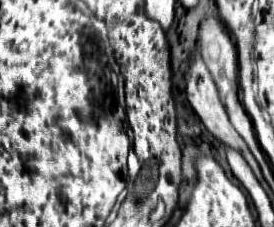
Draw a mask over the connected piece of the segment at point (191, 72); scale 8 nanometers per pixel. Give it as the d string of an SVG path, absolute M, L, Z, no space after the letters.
M194 51L190 69L186 73L186 93L188 93L188 101L192 105L192 109L196 111L196 115L200 117L200 121L204 123L204 127L224 145L228 145L230 149L242 153L242 141L240 137L236 137L236 131L232 129L228 115L220 103L218 97L218 89L206 69L206 65L200 61L198 51Z

